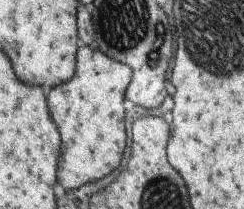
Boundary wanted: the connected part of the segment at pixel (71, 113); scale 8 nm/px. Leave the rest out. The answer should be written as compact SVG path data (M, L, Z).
M80 45L76 50L76 69L68 83L52 87L46 97L48 111L60 133L60 157L56 179L64 189L76 189L112 173L124 151L124 91L130 83L130 67L118 63L98 49Z

